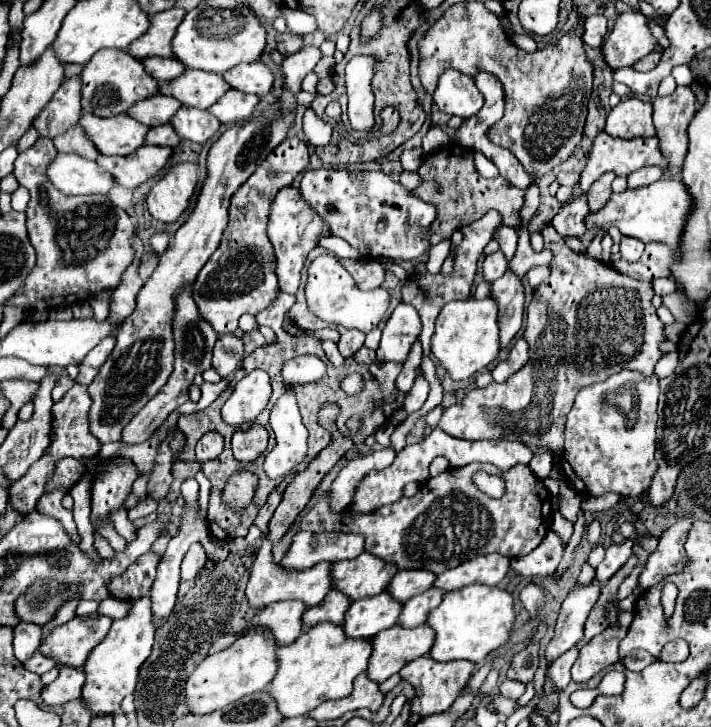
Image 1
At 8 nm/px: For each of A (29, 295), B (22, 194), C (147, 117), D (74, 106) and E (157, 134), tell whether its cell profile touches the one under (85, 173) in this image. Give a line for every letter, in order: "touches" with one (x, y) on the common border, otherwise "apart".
A: touches (60, 189)
B: apart
C: apart
D: apart
E: apart

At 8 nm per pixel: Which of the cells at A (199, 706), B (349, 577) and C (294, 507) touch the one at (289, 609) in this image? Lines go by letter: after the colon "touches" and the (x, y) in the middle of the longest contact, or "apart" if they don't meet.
A: touches (270, 630)
B: apart
C: apart

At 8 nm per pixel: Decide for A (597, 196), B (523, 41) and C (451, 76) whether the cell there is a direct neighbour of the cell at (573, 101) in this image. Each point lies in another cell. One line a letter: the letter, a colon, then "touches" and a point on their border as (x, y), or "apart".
A: apart
B: touches (522, 47)
C: touches (448, 69)

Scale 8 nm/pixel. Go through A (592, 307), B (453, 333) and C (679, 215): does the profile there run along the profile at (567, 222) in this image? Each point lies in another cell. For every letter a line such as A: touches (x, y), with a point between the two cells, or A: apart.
A: touches (556, 231)
B: apart
C: touches (584, 220)

